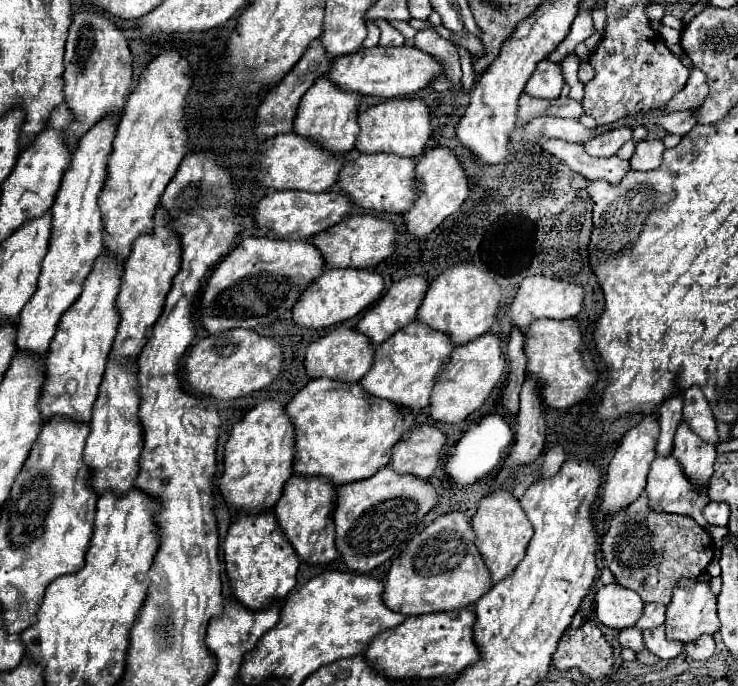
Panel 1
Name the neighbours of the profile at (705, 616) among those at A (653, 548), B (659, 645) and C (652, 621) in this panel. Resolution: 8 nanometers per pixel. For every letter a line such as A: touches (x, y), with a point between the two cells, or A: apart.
A: touches (676, 584)
B: touches (669, 639)
C: touches (665, 615)

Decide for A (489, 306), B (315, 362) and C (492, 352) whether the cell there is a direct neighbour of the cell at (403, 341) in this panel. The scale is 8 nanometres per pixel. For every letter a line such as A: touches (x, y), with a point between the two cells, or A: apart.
A: touches (437, 330)
B: touches (370, 366)
C: touches (437, 377)

